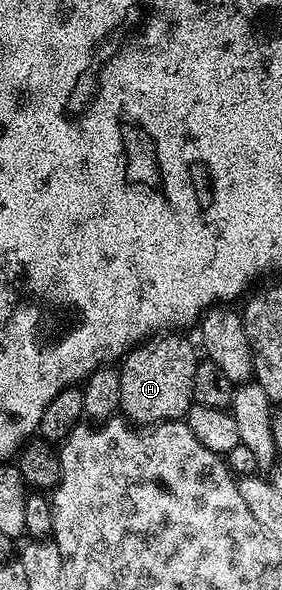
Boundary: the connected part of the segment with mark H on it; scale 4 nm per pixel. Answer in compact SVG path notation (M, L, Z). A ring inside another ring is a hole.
M164 330L137 344L119 361L122 378L119 411L133 424L151 426L187 417L194 403L194 370L198 363L198 348L193 341L192 344L179 331Z

